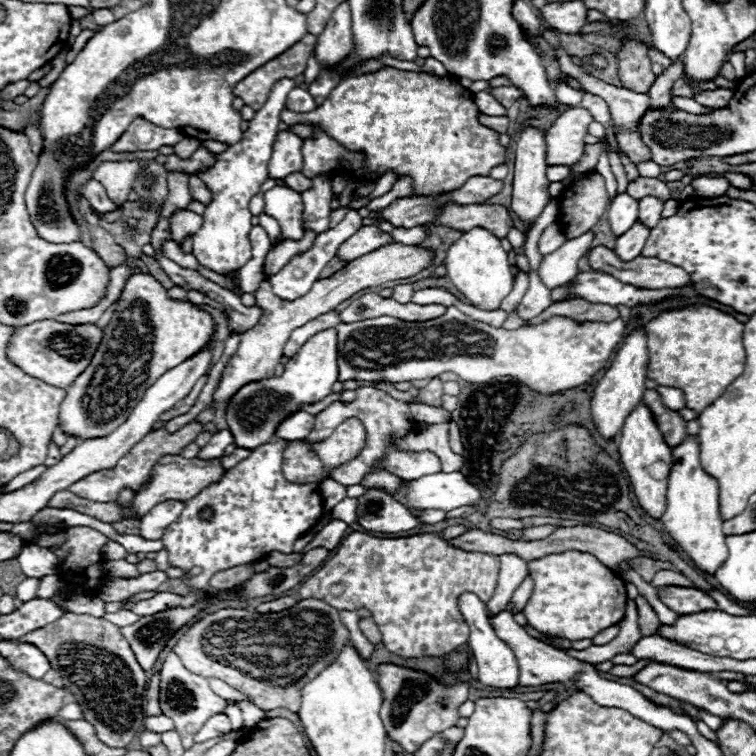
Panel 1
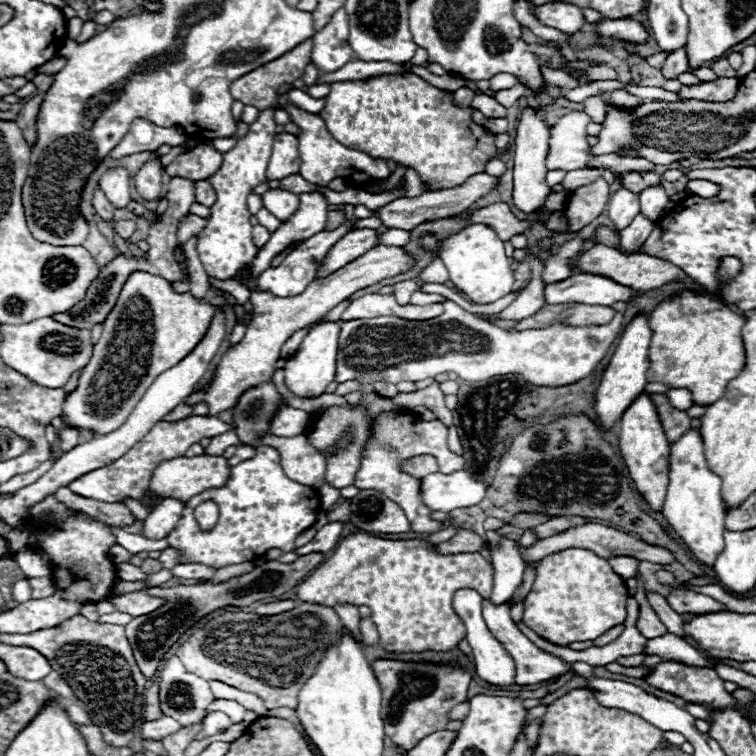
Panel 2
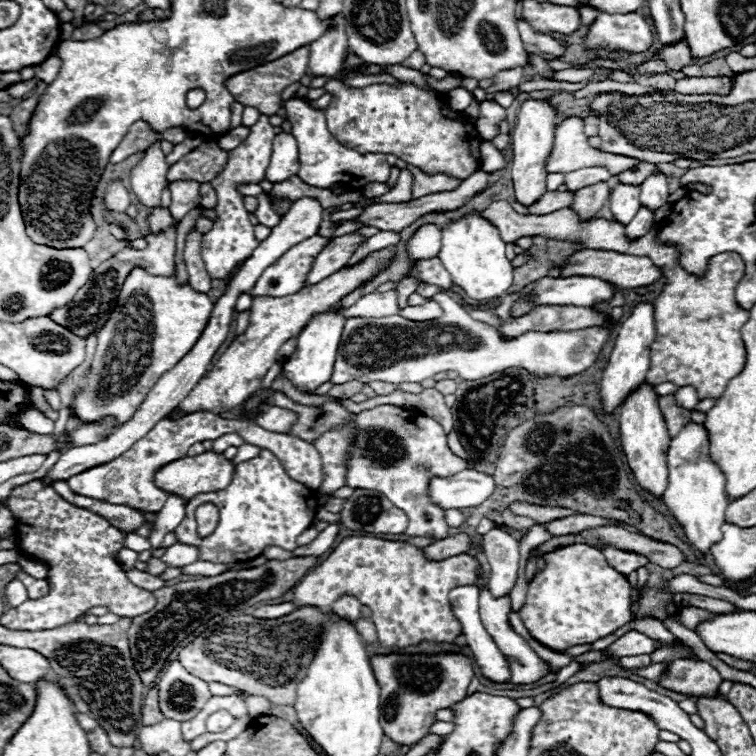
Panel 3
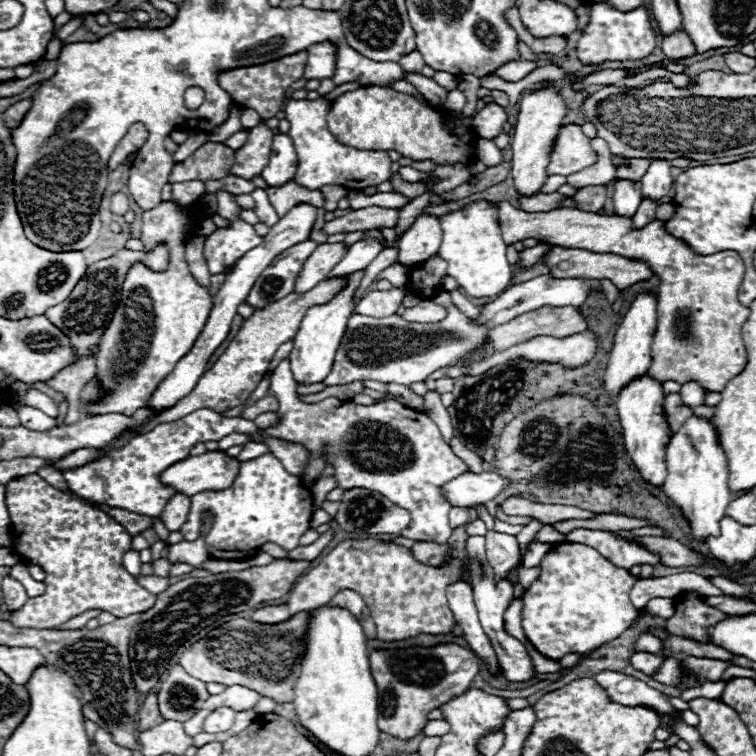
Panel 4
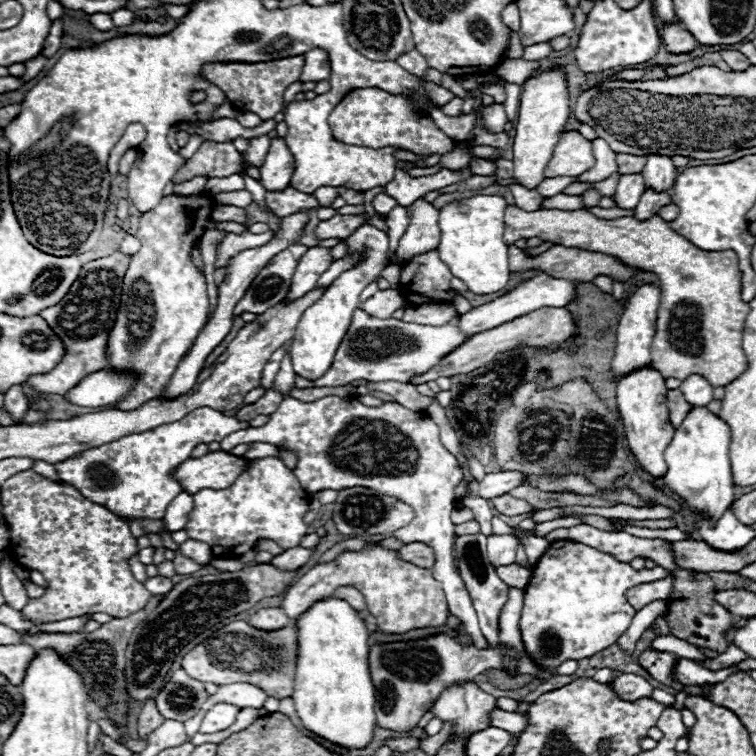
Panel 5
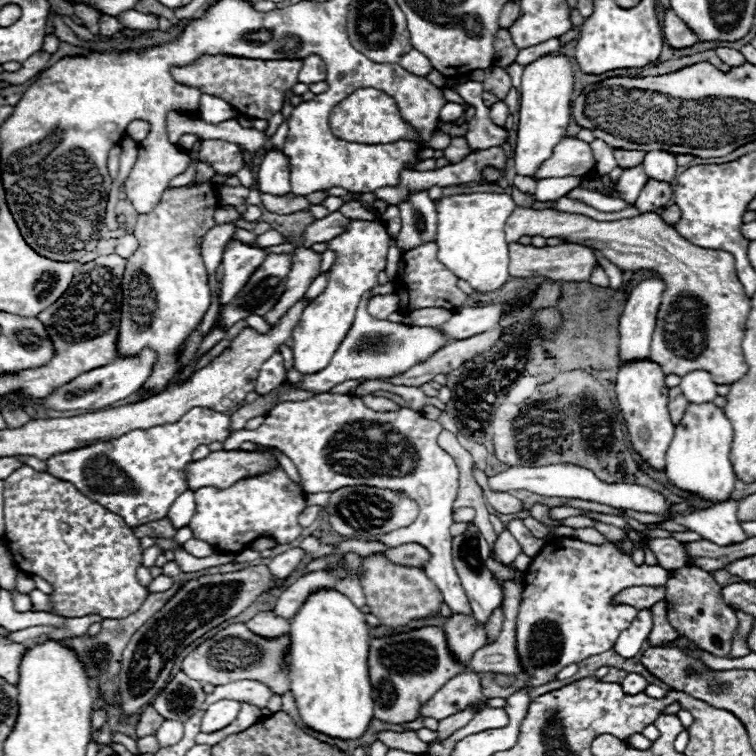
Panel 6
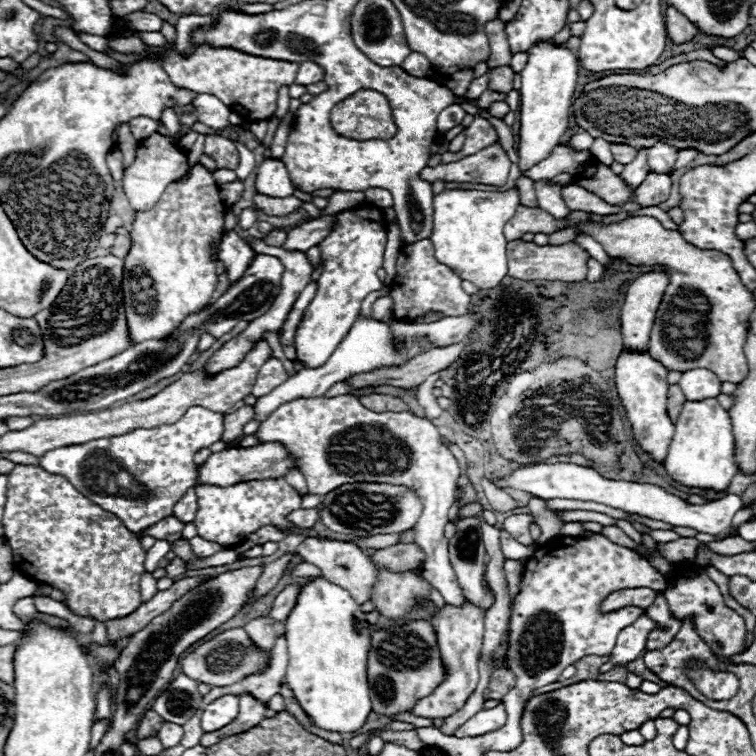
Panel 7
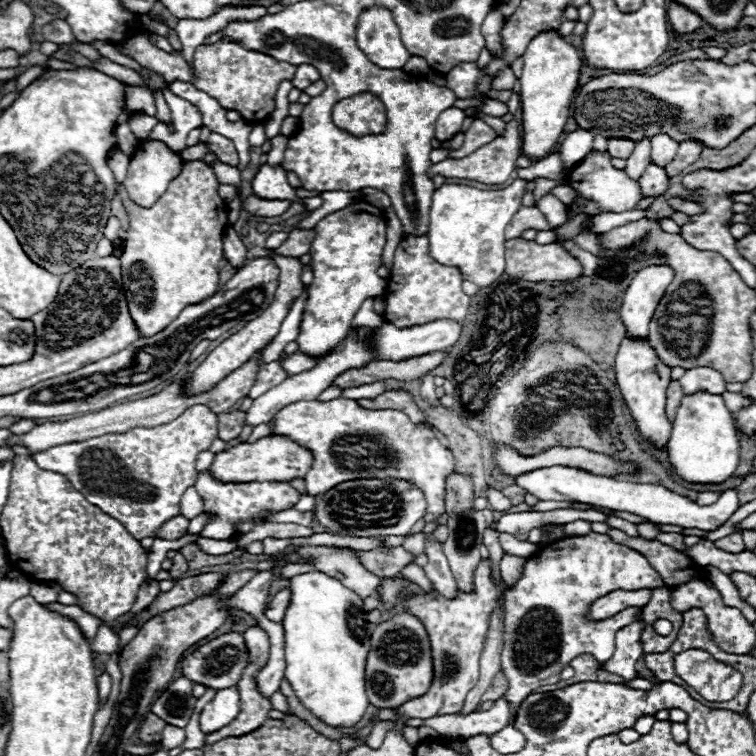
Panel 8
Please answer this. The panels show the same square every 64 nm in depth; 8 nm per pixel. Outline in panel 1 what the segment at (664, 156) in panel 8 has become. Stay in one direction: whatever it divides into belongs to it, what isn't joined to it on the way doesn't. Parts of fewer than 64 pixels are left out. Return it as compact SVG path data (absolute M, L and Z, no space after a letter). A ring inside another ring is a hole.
M654 196L642 198L642 200L640 200L638 220L644 222L648 228L652 228L652 226L656 226L656 224L660 222L660 218L662 218L660 212L662 212L662 208L664 208L664 202L662 202L660 198L654 198Z

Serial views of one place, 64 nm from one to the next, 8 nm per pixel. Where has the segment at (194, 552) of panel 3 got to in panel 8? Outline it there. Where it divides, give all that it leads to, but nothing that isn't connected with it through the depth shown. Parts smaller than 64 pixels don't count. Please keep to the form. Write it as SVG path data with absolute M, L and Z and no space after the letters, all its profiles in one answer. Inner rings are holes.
M200 538L196 542L206 554L226 554L230 550L236 548L236 538L228 538L228 540L214 540L214 538Z

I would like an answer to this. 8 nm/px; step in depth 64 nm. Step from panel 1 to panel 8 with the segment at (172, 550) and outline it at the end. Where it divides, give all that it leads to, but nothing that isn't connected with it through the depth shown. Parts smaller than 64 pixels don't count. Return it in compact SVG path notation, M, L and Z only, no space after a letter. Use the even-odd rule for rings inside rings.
M200 472L198 482L194 486L200 496L204 498L204 510L206 512L214 512L218 518L208 522L204 526L204 530L200 532L200 536L204 538L216 538L216 540L224 540L224 538L232 538L234 536L234 522L238 520L246 520L252 516L258 516L262 512L280 512L280 510L288 510L298 502L298 492L286 484L286 482L218 482L212 478L210 472Z

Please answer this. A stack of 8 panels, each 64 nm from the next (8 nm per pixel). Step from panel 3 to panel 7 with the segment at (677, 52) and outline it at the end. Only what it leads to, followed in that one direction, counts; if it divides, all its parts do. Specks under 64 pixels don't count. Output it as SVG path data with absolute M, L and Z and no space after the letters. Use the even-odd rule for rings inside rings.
M674 6L666 8L666 30L668 30L668 36L674 44L682 44L698 34L698 28L694 26L694 22L690 22Z

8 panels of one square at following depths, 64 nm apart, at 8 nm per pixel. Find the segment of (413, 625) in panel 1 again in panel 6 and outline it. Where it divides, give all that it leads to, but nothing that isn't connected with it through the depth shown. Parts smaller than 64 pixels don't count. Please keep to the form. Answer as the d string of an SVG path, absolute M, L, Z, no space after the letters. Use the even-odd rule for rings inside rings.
M380 554L364 558L364 568L366 568L366 578L364 578L366 604L370 606L370 612L380 618L382 624L404 626L410 620L426 618L430 614L440 614L442 594L438 592L436 584L424 574L422 568L396 566L384 560ZM324 570L310 572L310 574L302 576L302 578L298 578L292 586L288 586L280 594L280 598L278 598L278 602L276 602L272 612L278 614L280 618L288 620L288 618L292 618L298 612L298 608L304 604L304 600L308 598L308 594L312 590L316 590L316 588L330 588L330 586L334 586L334 582L336 582L334 574L328 574Z

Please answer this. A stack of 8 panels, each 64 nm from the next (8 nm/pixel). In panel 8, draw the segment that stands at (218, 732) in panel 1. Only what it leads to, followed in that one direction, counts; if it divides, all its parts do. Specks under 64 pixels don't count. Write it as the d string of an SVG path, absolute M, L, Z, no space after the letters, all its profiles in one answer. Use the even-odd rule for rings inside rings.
M238 686L226 688L216 692L214 700L208 702L204 706L204 710L200 712L200 728L204 734L216 732L220 728L224 728L226 724L230 724L240 712L240 694L238 694Z

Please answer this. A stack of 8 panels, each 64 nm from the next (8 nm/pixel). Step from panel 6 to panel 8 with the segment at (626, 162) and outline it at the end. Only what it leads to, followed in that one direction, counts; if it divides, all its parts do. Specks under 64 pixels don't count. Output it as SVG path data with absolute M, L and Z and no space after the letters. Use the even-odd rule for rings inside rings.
M608 138L608 152L614 158L628 158L634 150L634 142L630 142L628 138Z

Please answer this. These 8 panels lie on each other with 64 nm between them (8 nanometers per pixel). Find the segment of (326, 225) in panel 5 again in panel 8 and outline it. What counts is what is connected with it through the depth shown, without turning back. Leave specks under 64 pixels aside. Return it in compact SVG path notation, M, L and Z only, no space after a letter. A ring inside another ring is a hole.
M292 230L288 234L288 240L282 246L278 246L274 252L280 254L280 256L294 256L294 258L298 258L298 256L308 252L312 238L314 238L314 230Z

